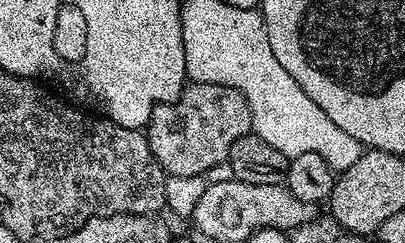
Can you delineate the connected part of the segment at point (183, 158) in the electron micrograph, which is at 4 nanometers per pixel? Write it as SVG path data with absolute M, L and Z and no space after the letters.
M189 82L172 103L156 107L146 128L148 144L160 168L178 177L207 176L223 164L230 145L252 131L250 105L244 95L224 83Z

